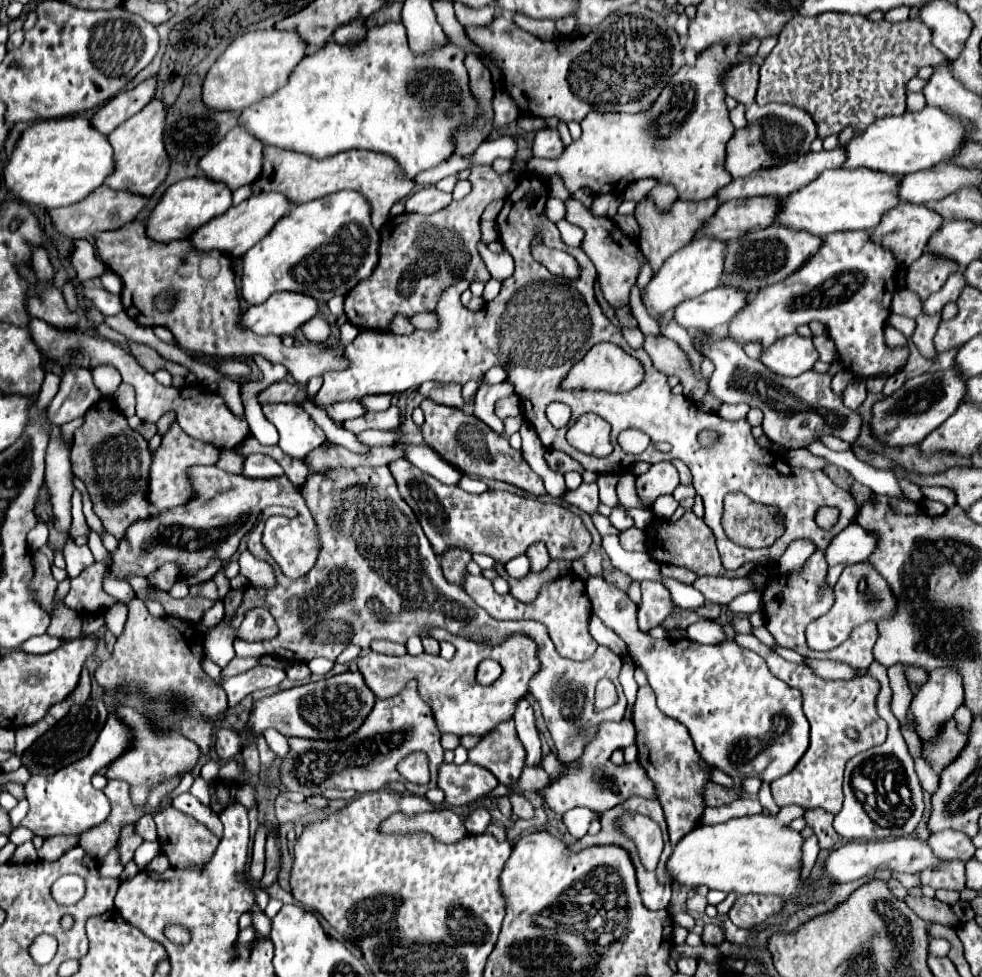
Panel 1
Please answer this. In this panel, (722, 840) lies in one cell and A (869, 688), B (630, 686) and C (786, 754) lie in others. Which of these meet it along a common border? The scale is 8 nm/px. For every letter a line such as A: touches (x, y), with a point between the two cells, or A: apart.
A: touches (795, 805)
B: apart
C: apart

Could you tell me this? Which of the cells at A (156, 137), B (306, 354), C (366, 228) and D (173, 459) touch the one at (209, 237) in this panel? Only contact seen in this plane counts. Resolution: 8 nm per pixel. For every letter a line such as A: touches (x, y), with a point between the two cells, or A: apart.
A: apart
B: touches (208, 250)
C: touches (270, 231)
D: apart

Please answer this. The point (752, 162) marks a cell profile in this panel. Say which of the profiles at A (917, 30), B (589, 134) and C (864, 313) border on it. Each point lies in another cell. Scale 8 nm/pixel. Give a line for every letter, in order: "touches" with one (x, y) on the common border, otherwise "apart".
A: touches (795, 107)
B: touches (725, 155)
C: apart

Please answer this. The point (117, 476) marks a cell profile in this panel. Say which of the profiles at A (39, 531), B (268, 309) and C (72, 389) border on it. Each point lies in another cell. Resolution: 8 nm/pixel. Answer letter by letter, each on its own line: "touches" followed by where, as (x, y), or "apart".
A: apart
B: apart
C: touches (91, 407)

